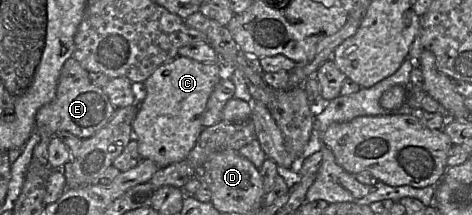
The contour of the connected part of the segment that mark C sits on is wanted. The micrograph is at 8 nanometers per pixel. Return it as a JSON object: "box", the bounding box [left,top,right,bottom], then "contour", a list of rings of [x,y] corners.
{"box":[132,56,228,168],"contour":[[[177,56],[159,66],[137,93],[139,105],[132,122],[133,137],[138,142],[142,159],[149,159],[160,168],[187,157],[202,130],[202,116],[210,95],[228,69],[220,63],[203,63]]]}

